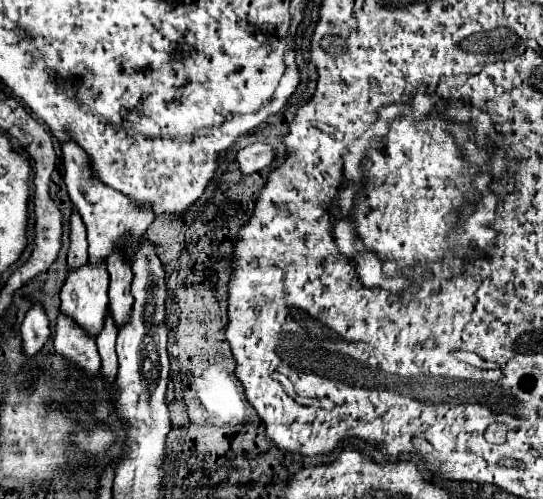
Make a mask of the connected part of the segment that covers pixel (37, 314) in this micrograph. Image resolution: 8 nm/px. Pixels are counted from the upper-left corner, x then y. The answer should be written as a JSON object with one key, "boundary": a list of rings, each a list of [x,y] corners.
{"boundary":[[[34,305],[28,311],[20,333],[22,333],[22,353],[26,357],[34,357],[50,337],[48,319],[46,319],[46,315],[44,315],[40,305]]]}

